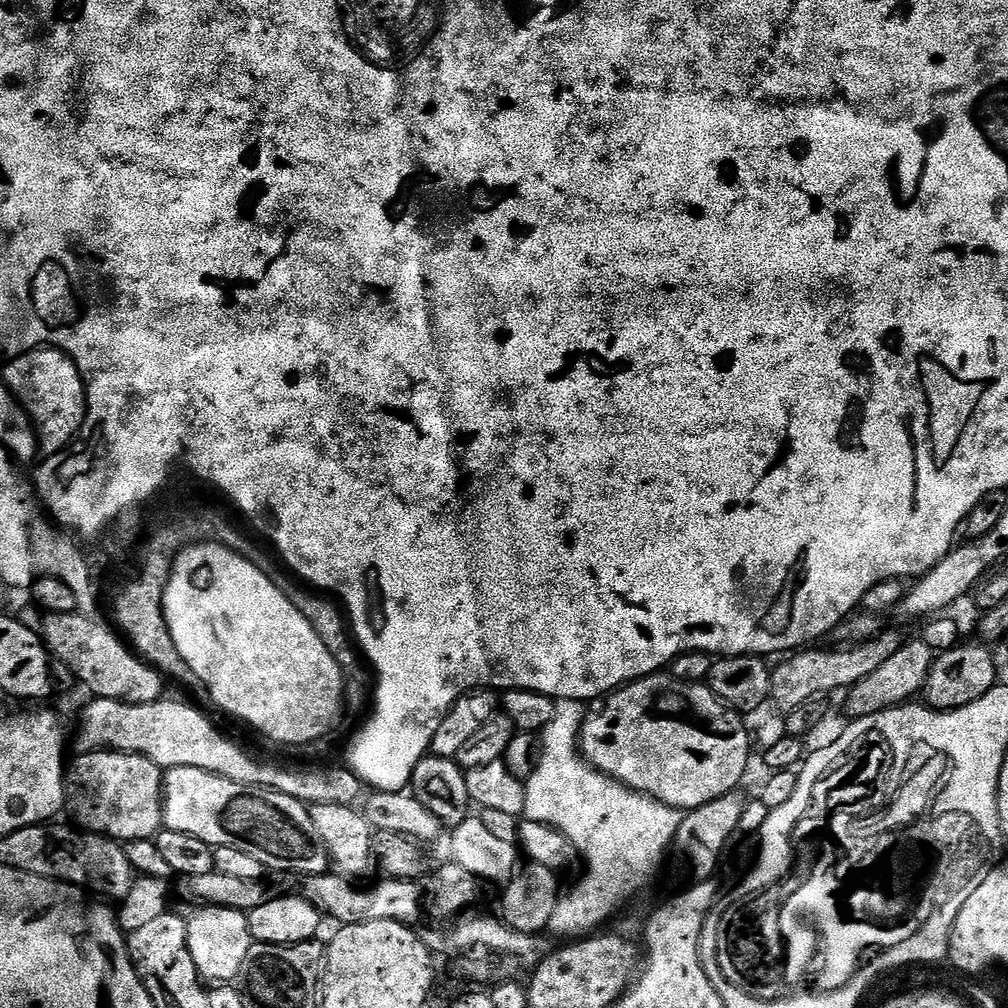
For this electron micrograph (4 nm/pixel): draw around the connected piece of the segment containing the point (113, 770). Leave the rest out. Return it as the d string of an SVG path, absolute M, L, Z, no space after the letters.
M90 752L79 757L80 761L70 768L70 808L76 811L79 827L89 832L99 832L117 842L153 839L161 831L166 820L166 776L165 773L150 758L135 756L133 752Z

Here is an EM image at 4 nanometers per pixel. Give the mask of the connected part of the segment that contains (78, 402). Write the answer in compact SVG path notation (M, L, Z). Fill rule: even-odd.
M47 346L24 352L15 359L7 361L3 368L5 368L4 375L2 375L3 382L36 423L40 435L39 453L47 458L63 452L78 437L87 416L87 381L82 376L80 368L77 367L71 356L66 355L59 348Z

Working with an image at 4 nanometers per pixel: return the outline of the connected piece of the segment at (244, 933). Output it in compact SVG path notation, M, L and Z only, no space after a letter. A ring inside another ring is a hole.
M200 906L191 913L188 922L188 949L194 966L205 981L216 986L224 986L236 975L245 971L248 955L253 946L248 917L243 912L222 906Z

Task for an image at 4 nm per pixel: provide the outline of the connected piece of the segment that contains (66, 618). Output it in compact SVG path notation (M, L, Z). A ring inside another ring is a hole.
M75 612L70 615L42 616L43 639L48 649L61 663L73 671L73 675L92 692L93 697L124 700L130 704L145 704L163 699L165 679L147 661L143 661L113 630L94 620L88 614Z

